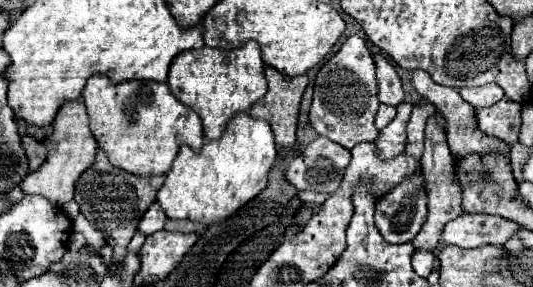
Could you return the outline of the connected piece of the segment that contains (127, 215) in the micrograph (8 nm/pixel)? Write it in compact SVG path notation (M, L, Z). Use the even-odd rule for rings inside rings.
M103 150L97 152L95 164L81 174L77 188L75 188L75 202L79 204L81 214L105 236L107 244L113 248L111 264L119 264L125 258L127 244L133 238L141 216L155 202L157 190L163 186L163 178L165 176L139 178L125 170L119 170L107 160Z

